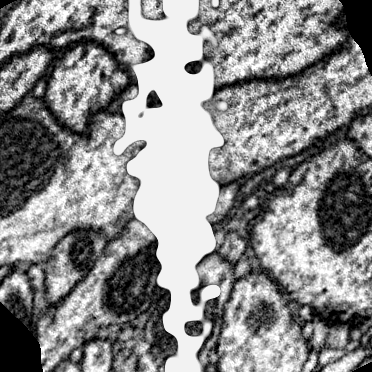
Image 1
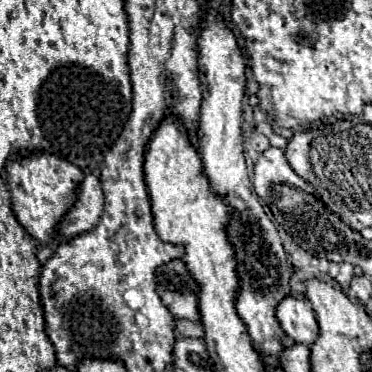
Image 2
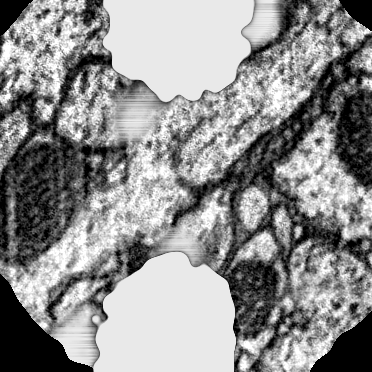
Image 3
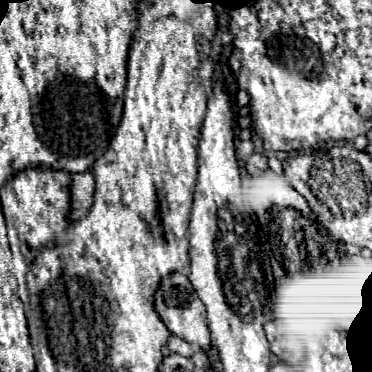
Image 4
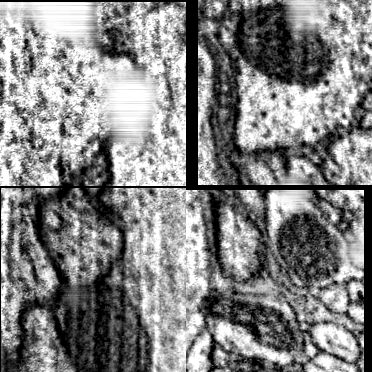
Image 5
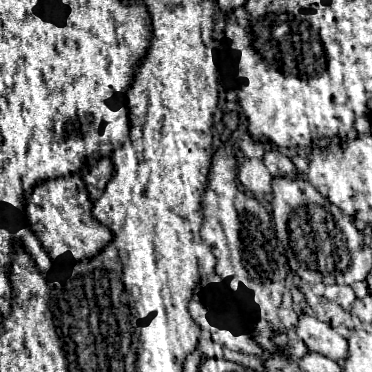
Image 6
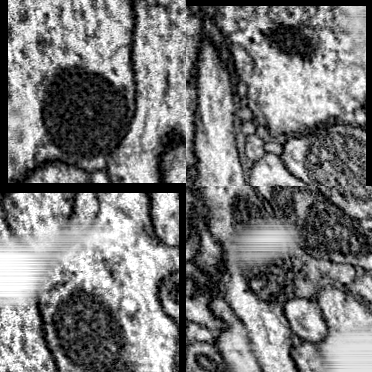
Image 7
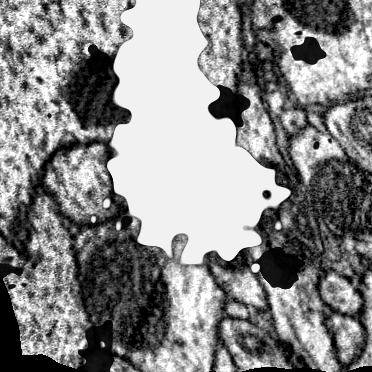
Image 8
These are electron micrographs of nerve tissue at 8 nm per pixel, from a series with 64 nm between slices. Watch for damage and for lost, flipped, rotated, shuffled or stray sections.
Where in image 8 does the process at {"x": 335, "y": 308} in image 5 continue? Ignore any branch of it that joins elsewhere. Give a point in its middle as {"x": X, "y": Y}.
{"x": 370, "y": 251}

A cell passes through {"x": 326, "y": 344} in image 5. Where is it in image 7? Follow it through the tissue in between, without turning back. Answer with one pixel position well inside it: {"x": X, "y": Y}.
{"x": 306, "y": 317}

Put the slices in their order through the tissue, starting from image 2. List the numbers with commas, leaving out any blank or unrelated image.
2, 7, 4, 8, 1, 6, 3, 5

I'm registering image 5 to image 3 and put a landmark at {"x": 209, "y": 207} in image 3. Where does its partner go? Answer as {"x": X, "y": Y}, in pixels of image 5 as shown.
{"x": 213, "y": 214}

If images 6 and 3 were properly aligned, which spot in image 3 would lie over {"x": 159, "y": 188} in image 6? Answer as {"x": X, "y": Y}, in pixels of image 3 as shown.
{"x": 180, "y": 144}

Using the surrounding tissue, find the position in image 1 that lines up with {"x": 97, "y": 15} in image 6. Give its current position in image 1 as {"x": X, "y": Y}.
{"x": 280, "y": 26}

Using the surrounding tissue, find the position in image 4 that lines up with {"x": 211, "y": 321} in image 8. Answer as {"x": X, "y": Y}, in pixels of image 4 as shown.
{"x": 157, "y": 360}

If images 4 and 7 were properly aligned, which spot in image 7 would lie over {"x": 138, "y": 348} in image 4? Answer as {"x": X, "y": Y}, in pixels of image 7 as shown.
{"x": 157, "y": 350}

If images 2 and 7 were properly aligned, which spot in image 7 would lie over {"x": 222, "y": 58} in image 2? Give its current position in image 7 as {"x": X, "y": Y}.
{"x": 212, "y": 62}

